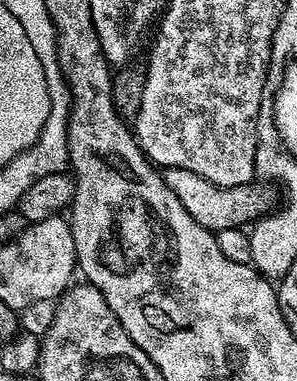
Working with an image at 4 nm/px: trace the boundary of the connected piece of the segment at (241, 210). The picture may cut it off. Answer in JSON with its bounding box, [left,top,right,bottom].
[163,167,270,233]

